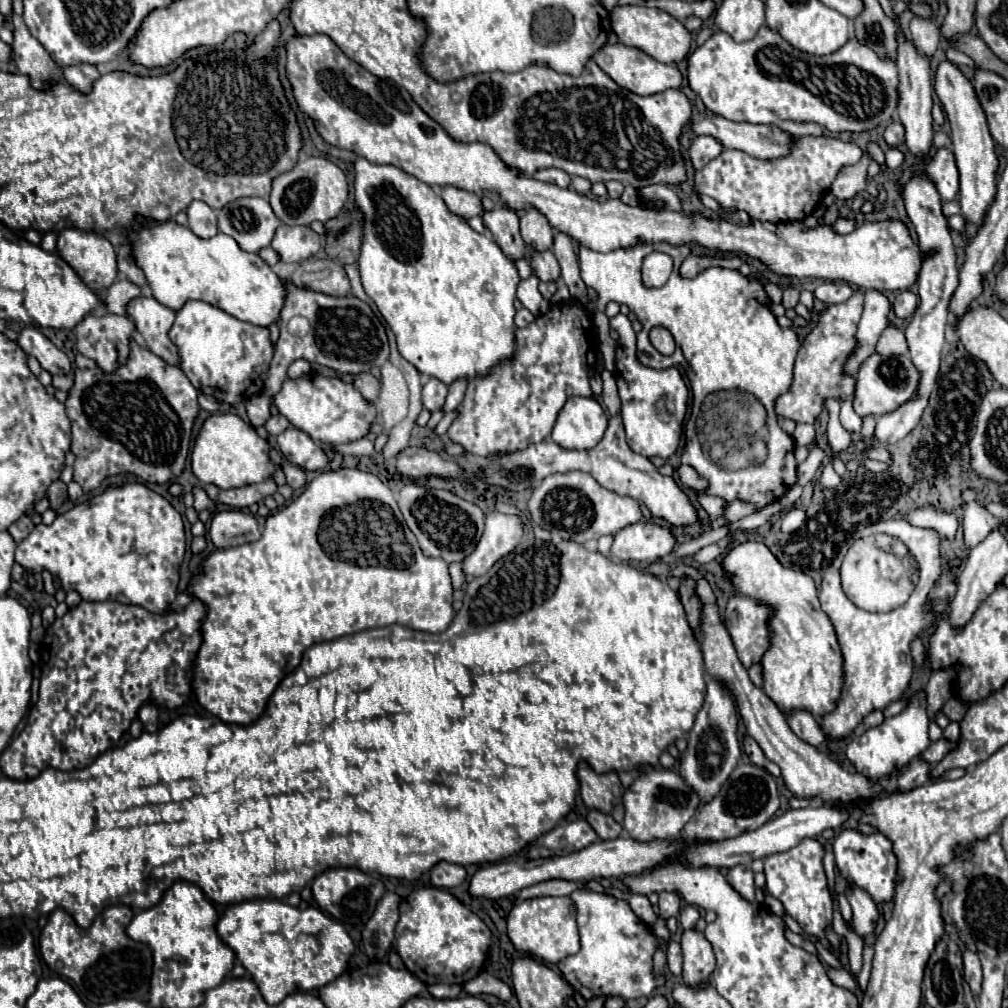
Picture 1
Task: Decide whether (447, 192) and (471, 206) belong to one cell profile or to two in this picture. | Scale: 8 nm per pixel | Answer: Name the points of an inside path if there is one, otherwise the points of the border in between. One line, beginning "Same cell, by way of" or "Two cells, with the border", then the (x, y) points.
Same cell, by way of (467, 198)

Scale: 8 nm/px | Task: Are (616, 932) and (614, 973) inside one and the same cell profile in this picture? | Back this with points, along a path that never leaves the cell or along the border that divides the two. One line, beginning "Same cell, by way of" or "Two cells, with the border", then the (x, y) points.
Same cell, by way of (614, 953)

